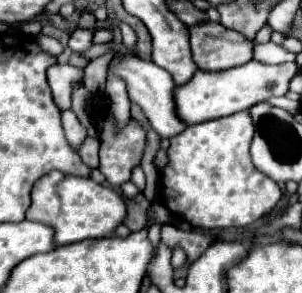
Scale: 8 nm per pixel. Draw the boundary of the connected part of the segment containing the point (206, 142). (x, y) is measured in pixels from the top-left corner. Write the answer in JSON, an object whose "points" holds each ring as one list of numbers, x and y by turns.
{"points":[[239,111,237,115,229,115,223,119,213,119,209,123,199,123,199,125,189,125,187,131,181,135,175,135,167,149,169,153,169,165,161,173,161,183,163,183,163,205,179,215,181,219,189,221,193,227,199,229,227,229,227,227,247,227,255,223,255,219,261,219,267,215,277,201,281,199,281,189,279,185,269,179,265,173,257,171,251,155,249,155,249,145,253,139,255,127,251,121,249,111]]}

